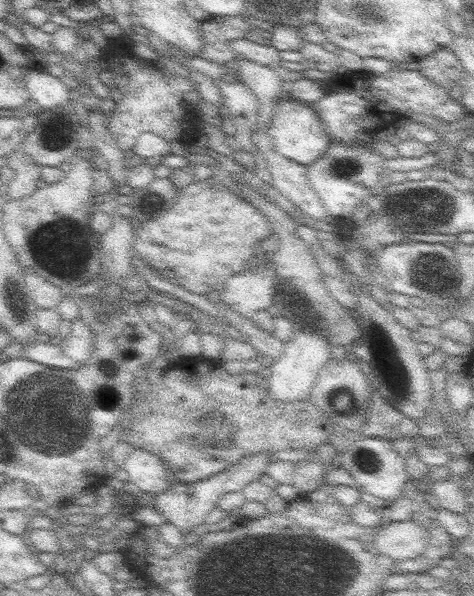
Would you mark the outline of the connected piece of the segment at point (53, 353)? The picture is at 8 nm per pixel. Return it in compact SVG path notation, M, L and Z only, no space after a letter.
M49 340L32 342L23 349L23 353L25 358L53 369L60 368L74 371L84 365L74 362L62 352L60 345L51 344Z

